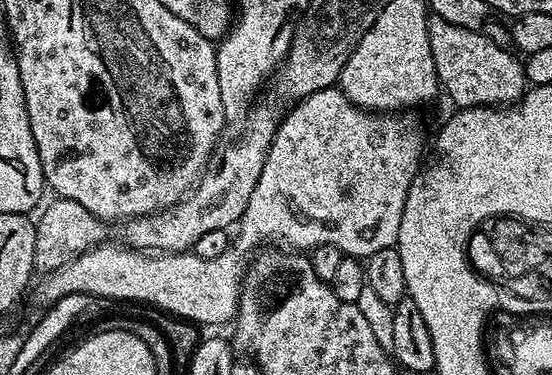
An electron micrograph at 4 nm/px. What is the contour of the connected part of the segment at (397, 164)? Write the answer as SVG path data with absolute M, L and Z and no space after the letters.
M338 87L317 91L303 98L280 123L257 179L257 187L253 187L253 195L249 195L249 207L245 207L239 216L239 234L234 234L225 255L217 255L217 259L201 259L194 251L148 255L122 244L104 243L74 257L65 263L65 267L46 274L42 278L43 282L34 286L35 301L40 305L40 310L46 311L70 293L86 293L115 301L148 301L163 309L159 311L166 311L200 326L223 325L226 321L228 324L235 320L249 258L260 248L258 245L262 241L284 241L287 244L284 246L295 251L310 251L328 245L356 259L365 259L377 251L392 248L399 240L405 199L421 168L419 160L423 157L423 129L418 119L411 116L415 115L361 109Z

